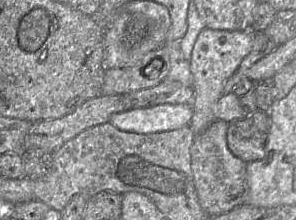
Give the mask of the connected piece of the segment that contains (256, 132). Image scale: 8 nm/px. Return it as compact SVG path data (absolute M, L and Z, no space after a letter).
M260 110L230 122L227 129L228 148L246 163L262 160L266 156L270 126L269 112Z

